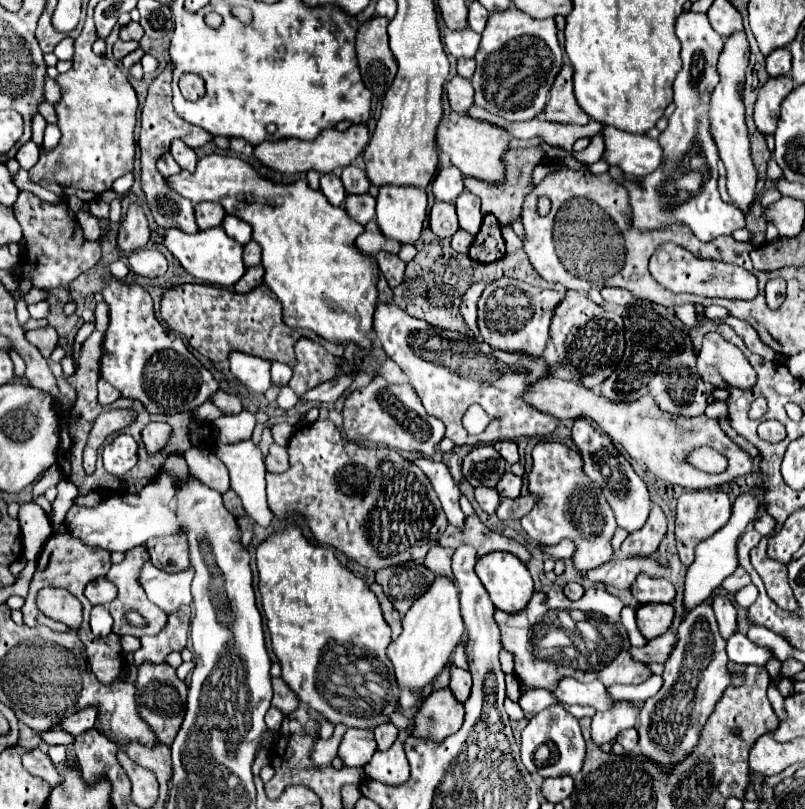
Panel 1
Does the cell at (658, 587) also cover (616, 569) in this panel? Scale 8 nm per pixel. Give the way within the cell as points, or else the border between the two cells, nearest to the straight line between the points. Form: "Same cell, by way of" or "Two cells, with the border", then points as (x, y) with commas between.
Two cells, with the border (631, 589), (632, 584), (634, 584), (636, 578), (641, 573), (647, 574), (652, 578), (668, 577)

